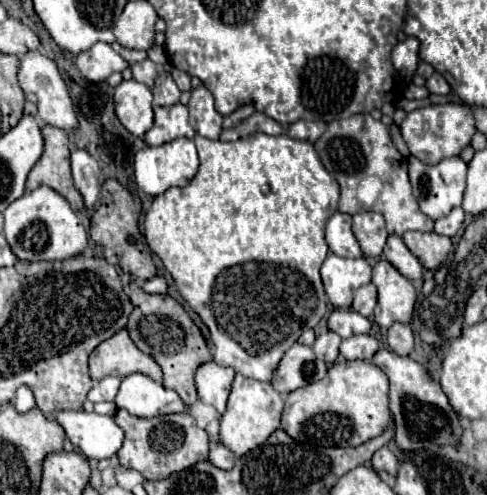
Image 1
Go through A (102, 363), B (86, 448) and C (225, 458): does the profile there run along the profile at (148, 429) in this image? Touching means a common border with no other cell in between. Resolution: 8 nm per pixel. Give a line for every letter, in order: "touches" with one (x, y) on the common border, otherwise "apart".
A: apart
B: touches (123, 433)
C: touches (208, 451)

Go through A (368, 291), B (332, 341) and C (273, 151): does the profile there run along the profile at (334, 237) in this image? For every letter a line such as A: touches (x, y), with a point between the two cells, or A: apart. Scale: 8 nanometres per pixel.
A: apart
B: apart
C: touches (324, 231)

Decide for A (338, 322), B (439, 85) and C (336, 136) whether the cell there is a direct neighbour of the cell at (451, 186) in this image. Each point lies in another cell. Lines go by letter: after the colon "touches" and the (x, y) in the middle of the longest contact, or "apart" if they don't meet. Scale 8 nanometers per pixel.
A: apart
B: apart
C: touches (414, 195)

